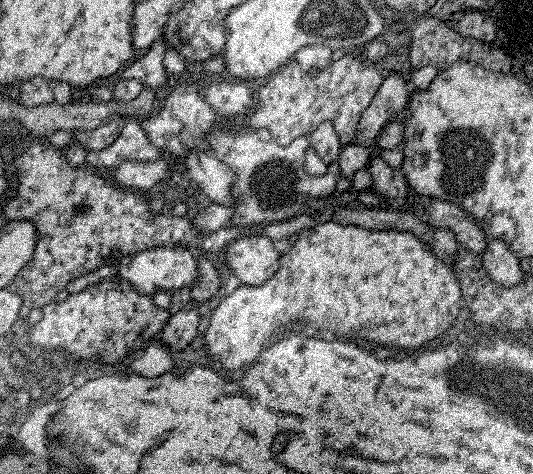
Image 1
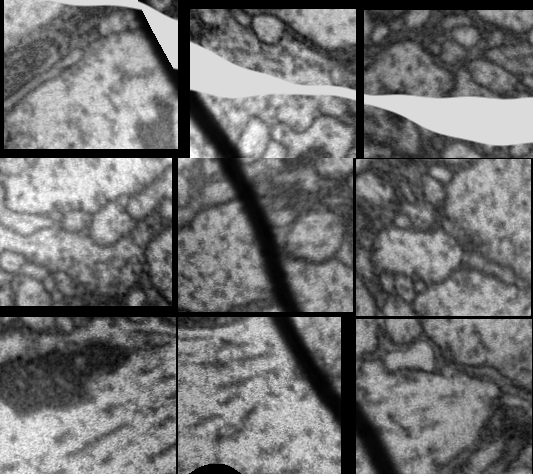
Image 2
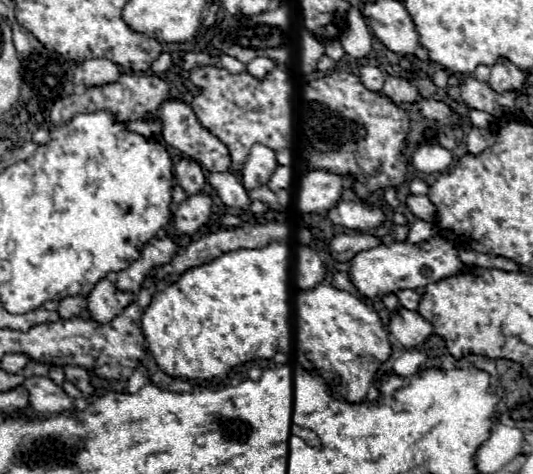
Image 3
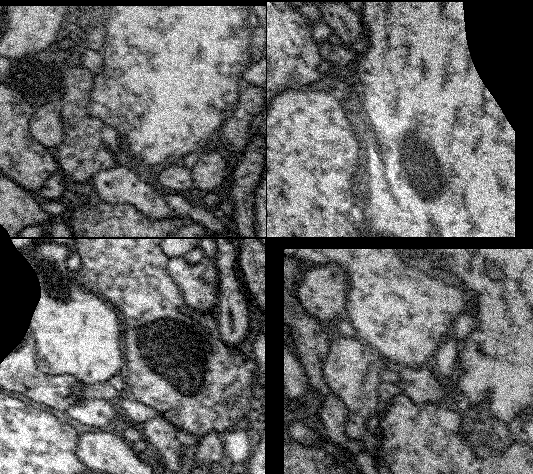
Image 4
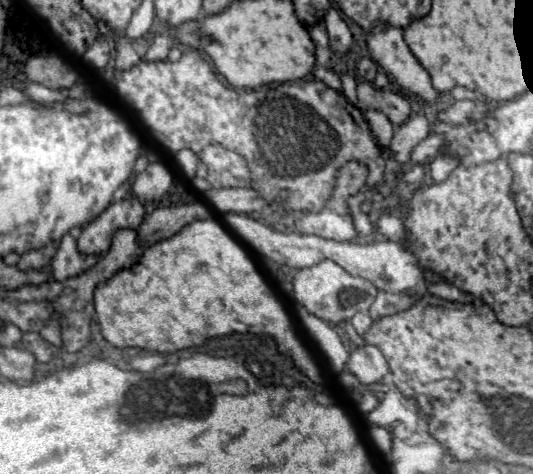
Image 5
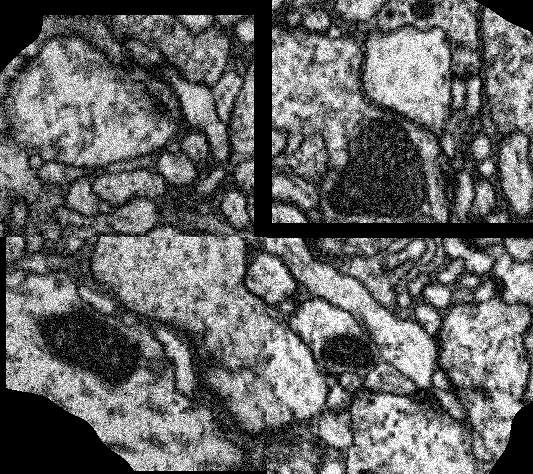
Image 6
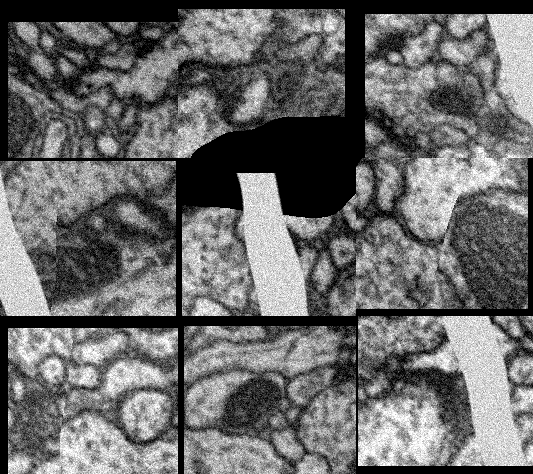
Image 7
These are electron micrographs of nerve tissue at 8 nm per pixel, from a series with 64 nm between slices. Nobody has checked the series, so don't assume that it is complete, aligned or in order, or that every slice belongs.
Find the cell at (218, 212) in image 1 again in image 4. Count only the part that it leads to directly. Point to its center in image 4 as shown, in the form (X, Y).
(293, 382)

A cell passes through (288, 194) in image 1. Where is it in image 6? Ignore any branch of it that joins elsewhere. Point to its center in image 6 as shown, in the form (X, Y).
(311, 162)

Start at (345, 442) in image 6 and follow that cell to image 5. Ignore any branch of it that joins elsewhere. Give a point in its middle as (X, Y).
(367, 362)

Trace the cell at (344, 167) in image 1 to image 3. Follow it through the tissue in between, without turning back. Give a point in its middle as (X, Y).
(229, 185)

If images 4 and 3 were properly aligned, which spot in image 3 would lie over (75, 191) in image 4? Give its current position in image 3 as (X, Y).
(175, 83)

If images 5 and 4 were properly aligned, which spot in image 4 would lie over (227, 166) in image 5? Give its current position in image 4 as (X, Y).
(193, 281)

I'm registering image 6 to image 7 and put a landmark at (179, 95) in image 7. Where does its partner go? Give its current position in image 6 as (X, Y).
(183, 418)

